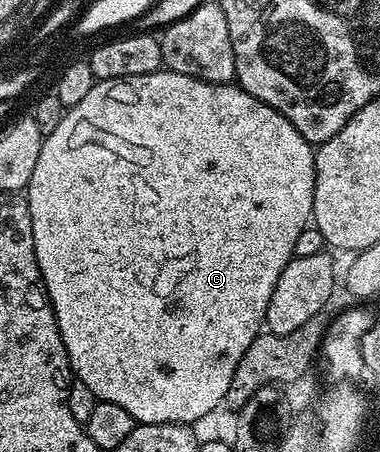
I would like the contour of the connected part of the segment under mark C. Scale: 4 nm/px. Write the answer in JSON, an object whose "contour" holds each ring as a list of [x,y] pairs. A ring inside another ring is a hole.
{"contour":[[[169,71],[98,81],[80,103],[63,112],[56,131],[42,141],[40,159],[36,159],[32,179],[25,187],[24,200],[32,219],[32,239],[42,286],[54,308],[70,368],[73,376],[92,391],[95,399],[120,403],[139,425],[194,425],[225,402],[236,363],[240,363],[244,351],[248,351],[258,334],[263,332],[272,287],[276,287],[280,271],[284,271],[286,264],[295,257],[296,239],[314,216],[315,152],[315,146],[306,141],[280,111],[248,95],[248,91],[237,84],[213,85]]]}

